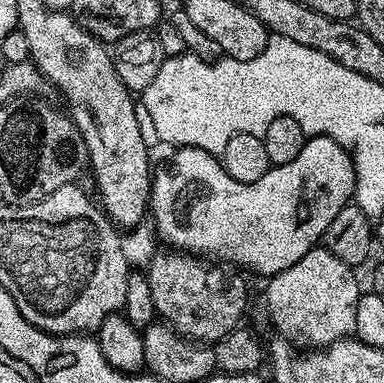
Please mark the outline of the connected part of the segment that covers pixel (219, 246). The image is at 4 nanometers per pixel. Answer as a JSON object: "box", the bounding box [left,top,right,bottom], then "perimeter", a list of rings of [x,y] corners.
{"box":[148,137,354,276],"perimeter":[[[307,137],[296,160],[270,166],[254,182],[232,180],[221,161],[207,150],[195,146],[179,146],[173,153],[159,170],[157,167],[153,171],[150,180],[148,214],[154,217],[152,230],[157,241],[167,242],[170,245],[167,247],[190,256],[207,254],[210,257],[207,259],[243,271],[255,270],[258,274],[273,276],[284,272],[284,268],[292,268],[292,264],[296,264],[300,256],[315,249],[325,239],[328,224],[332,224],[336,212],[351,205],[354,197],[354,161],[350,159],[349,152],[331,138]]]}

